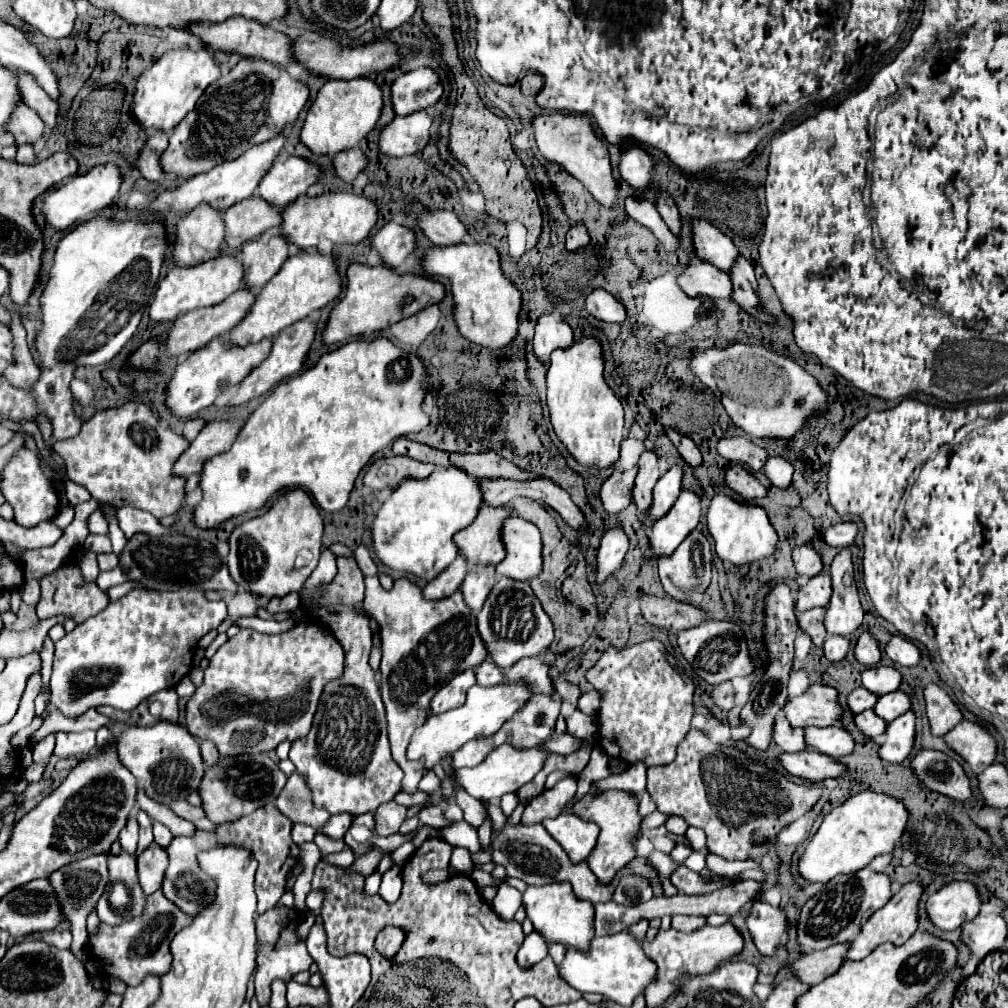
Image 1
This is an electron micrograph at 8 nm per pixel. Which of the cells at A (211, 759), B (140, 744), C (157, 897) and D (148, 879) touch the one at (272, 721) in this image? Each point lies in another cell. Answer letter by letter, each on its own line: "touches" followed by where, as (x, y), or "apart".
A: touches (213, 744)
B: touches (191, 733)
C: apart
D: apart

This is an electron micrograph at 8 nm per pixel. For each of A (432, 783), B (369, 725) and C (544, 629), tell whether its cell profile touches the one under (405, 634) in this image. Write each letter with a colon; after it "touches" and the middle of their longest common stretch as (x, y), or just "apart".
A: touches (420, 781)
B: touches (387, 732)
C: touches (481, 635)

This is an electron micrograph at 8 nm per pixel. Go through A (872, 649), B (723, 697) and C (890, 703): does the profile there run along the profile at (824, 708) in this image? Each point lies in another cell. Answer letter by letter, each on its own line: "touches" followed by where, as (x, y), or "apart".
A: apart
B: apart
C: apart

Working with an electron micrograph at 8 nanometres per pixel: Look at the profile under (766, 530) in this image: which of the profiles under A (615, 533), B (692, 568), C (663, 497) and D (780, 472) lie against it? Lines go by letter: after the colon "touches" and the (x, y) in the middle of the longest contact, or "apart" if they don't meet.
A: apart
B: touches (711, 540)
C: apart
D: apart

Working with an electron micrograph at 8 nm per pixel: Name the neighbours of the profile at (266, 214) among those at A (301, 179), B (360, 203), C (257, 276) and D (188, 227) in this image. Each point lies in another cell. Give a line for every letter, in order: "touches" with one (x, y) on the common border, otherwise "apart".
A: touches (269, 201)
B: touches (282, 215)
C: touches (246, 242)
D: touches (225, 228)

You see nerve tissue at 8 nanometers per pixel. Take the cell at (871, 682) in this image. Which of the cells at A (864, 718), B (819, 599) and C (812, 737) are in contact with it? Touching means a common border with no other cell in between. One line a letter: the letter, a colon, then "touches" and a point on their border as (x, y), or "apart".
A: apart
B: apart
C: apart

